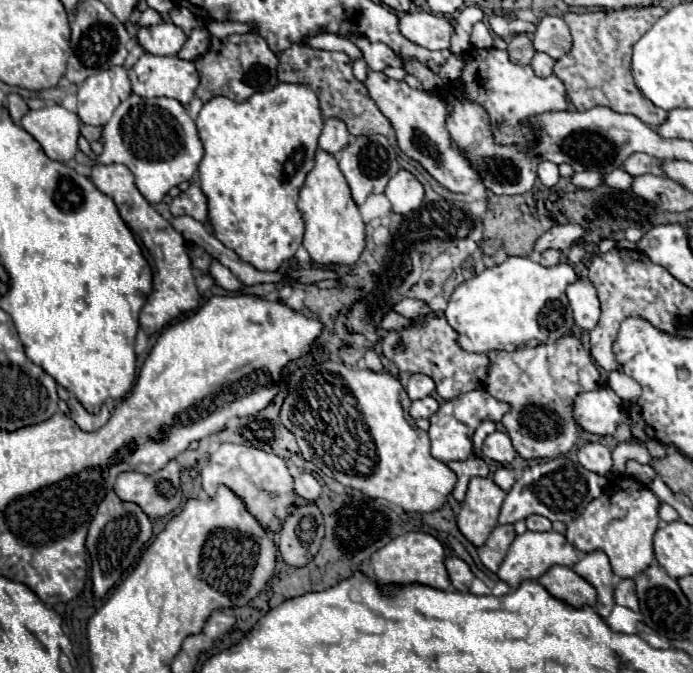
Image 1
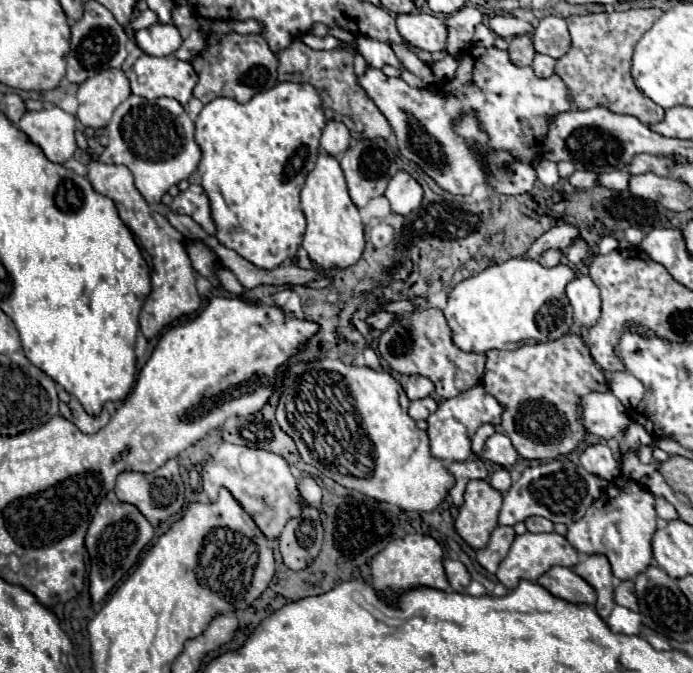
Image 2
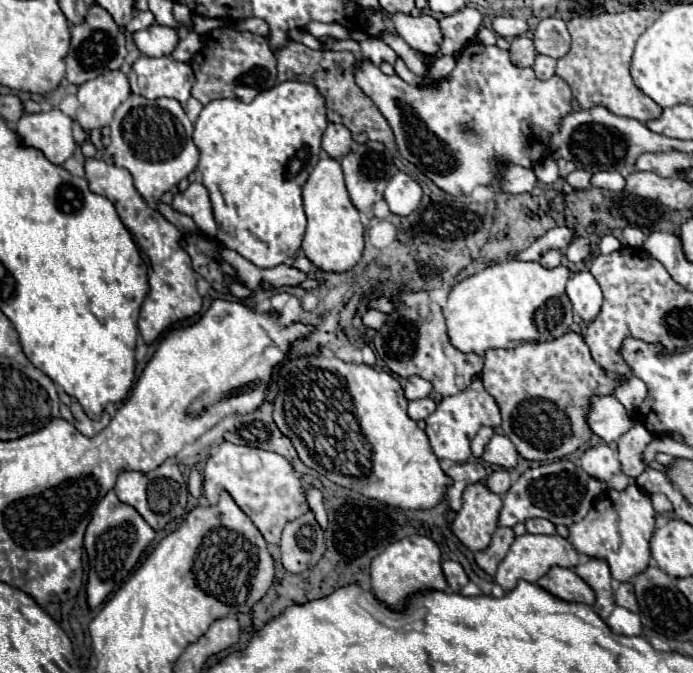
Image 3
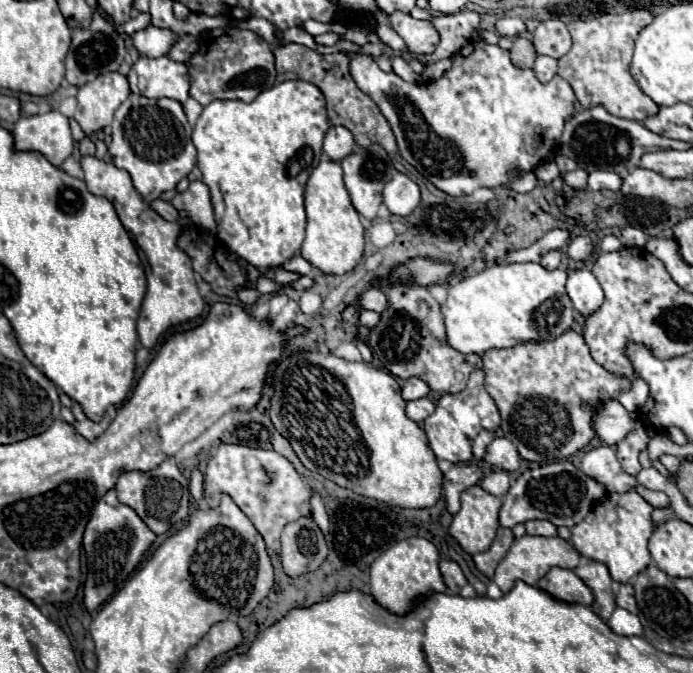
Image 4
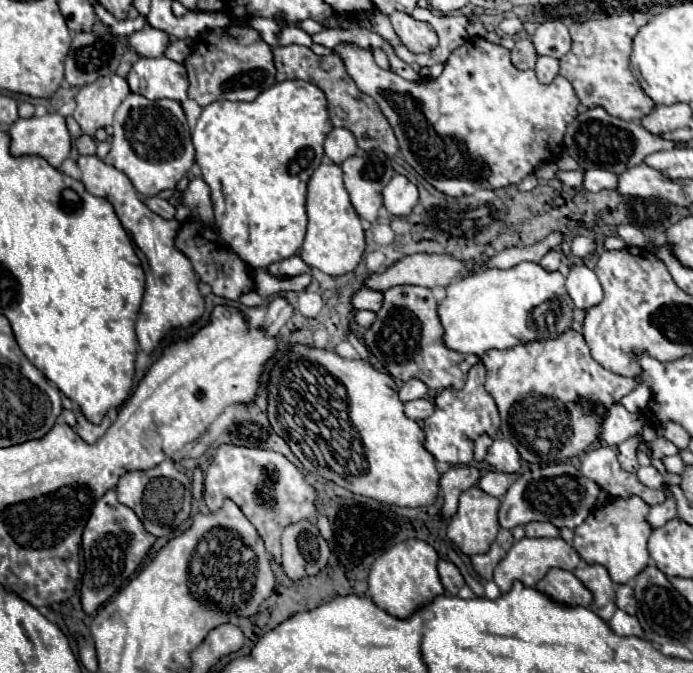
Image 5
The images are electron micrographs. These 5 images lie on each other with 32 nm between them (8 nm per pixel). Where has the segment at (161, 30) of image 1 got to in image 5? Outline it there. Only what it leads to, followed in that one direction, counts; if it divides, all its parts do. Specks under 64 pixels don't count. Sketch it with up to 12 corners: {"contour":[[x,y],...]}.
{"contour":[[146,24],[128,36],[130,48],[158,58],[168,46],[168,34]]}

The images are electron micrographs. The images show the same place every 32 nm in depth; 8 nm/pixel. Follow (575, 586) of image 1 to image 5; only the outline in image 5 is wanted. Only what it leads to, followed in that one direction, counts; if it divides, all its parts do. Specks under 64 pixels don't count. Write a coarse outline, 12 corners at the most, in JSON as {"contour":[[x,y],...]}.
{"contour":[[552,568],[536,590],[564,606],[588,606],[592,594],[572,572]]}

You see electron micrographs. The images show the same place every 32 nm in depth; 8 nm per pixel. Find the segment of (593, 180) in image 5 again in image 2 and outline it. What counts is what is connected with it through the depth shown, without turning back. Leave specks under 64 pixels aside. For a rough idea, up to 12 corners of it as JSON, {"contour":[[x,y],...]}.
{"contour":[[598,174],[598,186],[610,190],[626,190],[628,174]]}

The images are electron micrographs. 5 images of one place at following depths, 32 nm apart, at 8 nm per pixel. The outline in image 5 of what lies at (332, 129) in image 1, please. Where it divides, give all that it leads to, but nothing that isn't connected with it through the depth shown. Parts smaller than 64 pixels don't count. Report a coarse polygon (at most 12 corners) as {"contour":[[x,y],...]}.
{"contour":[[334,128],[324,152],[334,164],[354,156],[358,146],[352,132]]}

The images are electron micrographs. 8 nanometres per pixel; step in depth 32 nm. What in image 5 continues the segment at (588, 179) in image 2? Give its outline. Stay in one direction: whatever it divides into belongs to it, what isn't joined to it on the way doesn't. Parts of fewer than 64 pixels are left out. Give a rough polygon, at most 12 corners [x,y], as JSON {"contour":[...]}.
{"contour":[[558,170],[556,180],[566,186],[582,186],[582,172]]}

